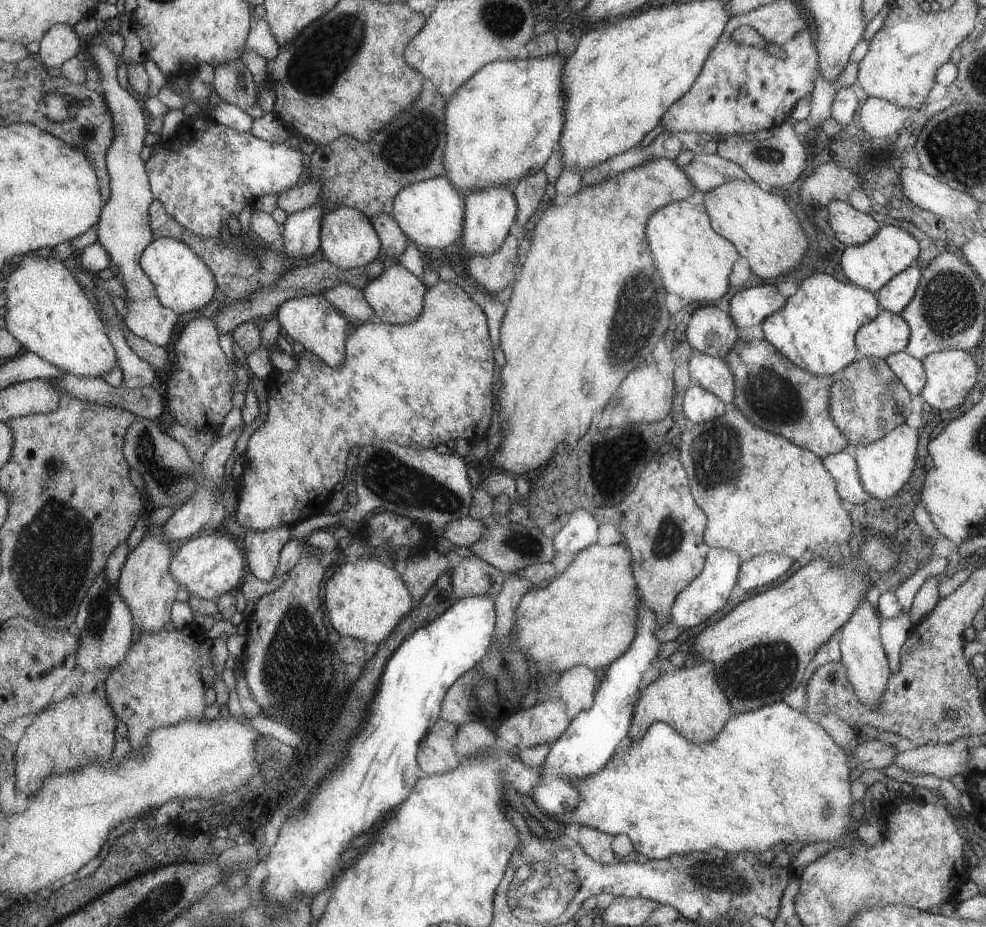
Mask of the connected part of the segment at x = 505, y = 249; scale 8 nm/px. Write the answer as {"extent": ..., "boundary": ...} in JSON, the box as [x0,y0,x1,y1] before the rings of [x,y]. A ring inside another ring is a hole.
{"extent":[467,235,520,296],"boundary":[[[513,235],[503,238],[502,246],[499,246],[489,256],[473,255],[467,262],[467,273],[471,282],[477,282],[485,293],[495,296],[496,293],[507,288],[516,281],[517,246],[520,240],[515,240]]]}

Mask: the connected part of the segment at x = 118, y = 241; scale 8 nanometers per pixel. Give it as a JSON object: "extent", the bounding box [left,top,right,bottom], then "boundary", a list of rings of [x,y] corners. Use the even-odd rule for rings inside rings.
{"extent":[90,32,177,347],"boundary":[[[97,32],[93,39],[93,44],[90,46],[91,56],[96,63],[97,69],[100,71],[100,80],[102,81],[100,88],[103,88],[102,92],[111,108],[111,114],[115,118],[115,142],[111,144],[111,148],[108,152],[108,172],[110,175],[110,186],[112,189],[112,196],[109,198],[106,206],[103,207],[101,218],[99,218],[99,240],[109,250],[111,258],[113,258],[113,265],[117,268],[116,276],[122,283],[123,290],[125,292],[124,300],[125,308],[127,308],[127,314],[123,319],[123,323],[128,330],[131,330],[135,336],[159,347],[165,347],[165,344],[171,340],[171,332],[173,332],[173,326],[175,326],[175,320],[177,316],[171,310],[159,306],[157,298],[155,298],[154,286],[151,284],[147,275],[142,271],[139,266],[139,258],[142,255],[142,251],[146,249],[148,245],[154,240],[150,232],[150,226],[147,226],[147,206],[151,204],[151,192],[149,192],[149,184],[147,184],[146,170],[143,170],[143,162],[139,158],[139,150],[141,146],[147,146],[143,142],[143,136],[145,136],[145,120],[141,116],[141,108],[137,104],[137,100],[127,92],[123,90],[123,86],[119,84],[119,78],[117,78],[117,68],[121,64],[121,58],[111,52],[103,38],[99,36]]]}

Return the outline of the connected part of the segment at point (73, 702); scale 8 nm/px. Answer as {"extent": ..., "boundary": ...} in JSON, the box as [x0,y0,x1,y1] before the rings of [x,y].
{"extent":[17,687,117,796],"boundary":[[[100,687],[91,692],[66,697],[61,702],[51,704],[37,720],[26,728],[26,733],[18,741],[17,790],[28,796],[37,794],[43,780],[51,774],[63,774],[77,770],[91,762],[109,762],[115,748],[115,728],[117,714],[109,702],[109,696]]]}

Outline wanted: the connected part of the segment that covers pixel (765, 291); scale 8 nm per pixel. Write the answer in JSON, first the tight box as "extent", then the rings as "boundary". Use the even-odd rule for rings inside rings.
{"extent":[729,284,786,328],"boundary":[[[771,284],[739,290],[729,300],[730,318],[739,328],[755,326],[786,305],[786,298]]]}

